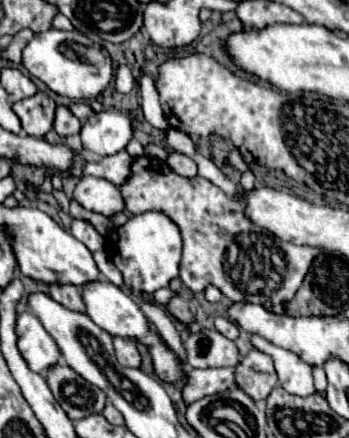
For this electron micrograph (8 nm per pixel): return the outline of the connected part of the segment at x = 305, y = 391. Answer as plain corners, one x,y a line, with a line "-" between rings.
252,336
250,338
252,346
268,356
272,356
274,360
274,368
278,374
278,384
296,396
310,396
316,392
314,382
312,382
312,374
310,374
310,366
306,362
302,362
294,352
288,352
280,346
274,346
272,342
266,342
266,338
262,336

